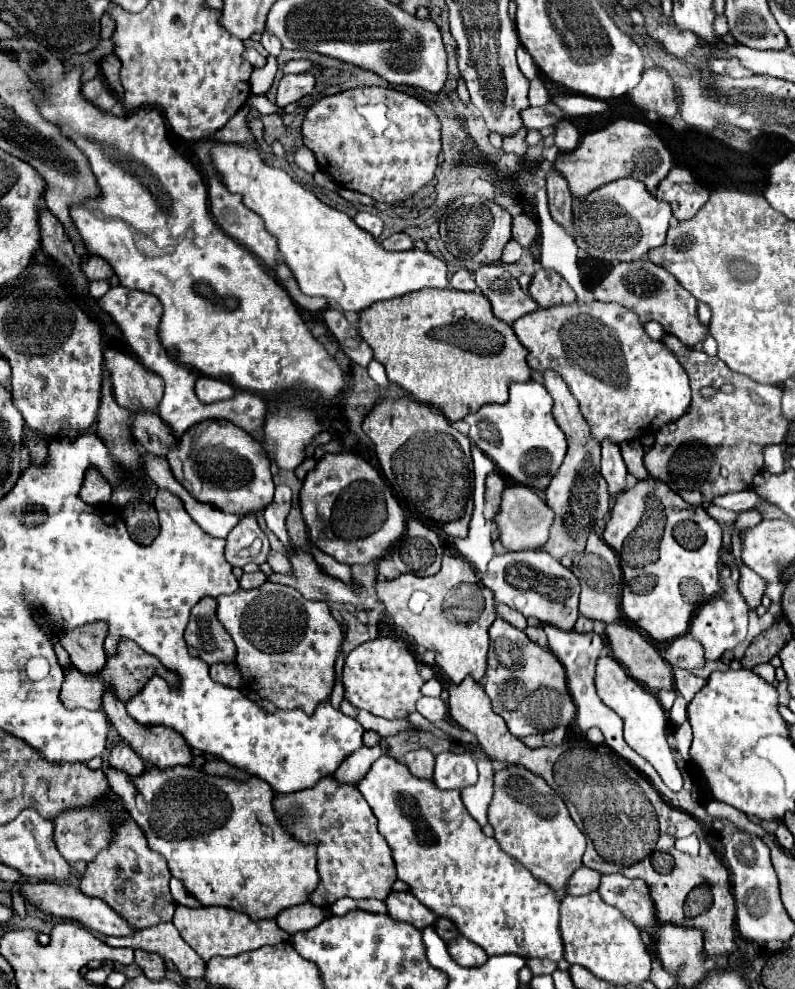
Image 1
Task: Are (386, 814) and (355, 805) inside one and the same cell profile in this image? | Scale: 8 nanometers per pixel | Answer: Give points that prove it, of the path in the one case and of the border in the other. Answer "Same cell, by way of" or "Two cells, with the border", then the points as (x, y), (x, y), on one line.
Two cells, with the border (356, 786), (377, 819), (380, 835), (389, 845), (398, 879)

